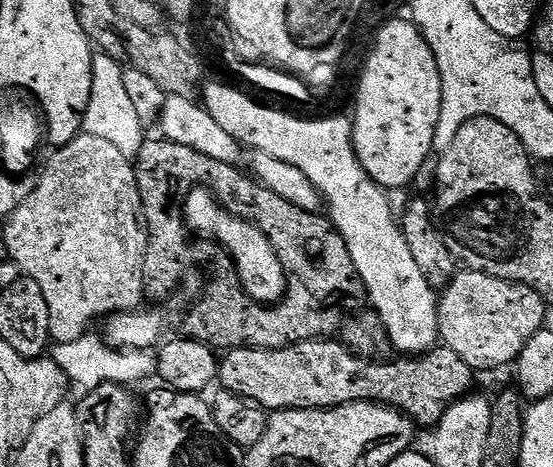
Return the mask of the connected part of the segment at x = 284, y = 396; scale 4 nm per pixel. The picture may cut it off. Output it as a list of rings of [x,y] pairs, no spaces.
[[[335,339],[302,341],[284,349],[232,349],[219,362],[218,380],[229,393],[240,393],[243,397],[261,403],[263,409],[335,409],[338,405],[354,401],[378,401],[400,409],[416,426],[434,427],[445,415],[449,406],[468,396],[473,370],[452,349],[436,347],[422,355],[403,355],[389,361],[367,361],[348,351]]]

